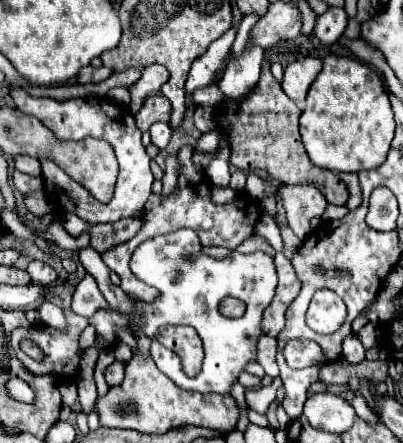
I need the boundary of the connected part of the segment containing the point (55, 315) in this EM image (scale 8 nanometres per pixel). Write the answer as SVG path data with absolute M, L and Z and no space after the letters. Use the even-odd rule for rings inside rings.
M43 301L37 311L39 311L39 315L41 315L41 323L45 323L45 325L49 325L49 327L57 327L57 329L63 329L63 327L65 327L63 311L61 311L61 307L57 307L55 303Z

